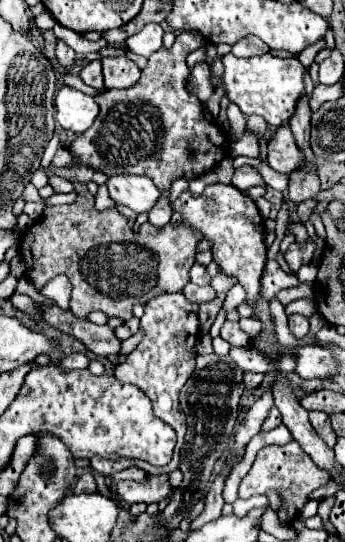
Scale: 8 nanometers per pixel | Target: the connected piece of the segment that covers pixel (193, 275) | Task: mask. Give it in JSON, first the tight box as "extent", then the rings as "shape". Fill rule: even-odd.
{"extent":[190,264,210,286],"shape":[[[194,264],[190,270],[190,282],[198,284],[198,286],[206,286],[210,282],[210,276],[206,274],[206,268],[202,264]]]}

